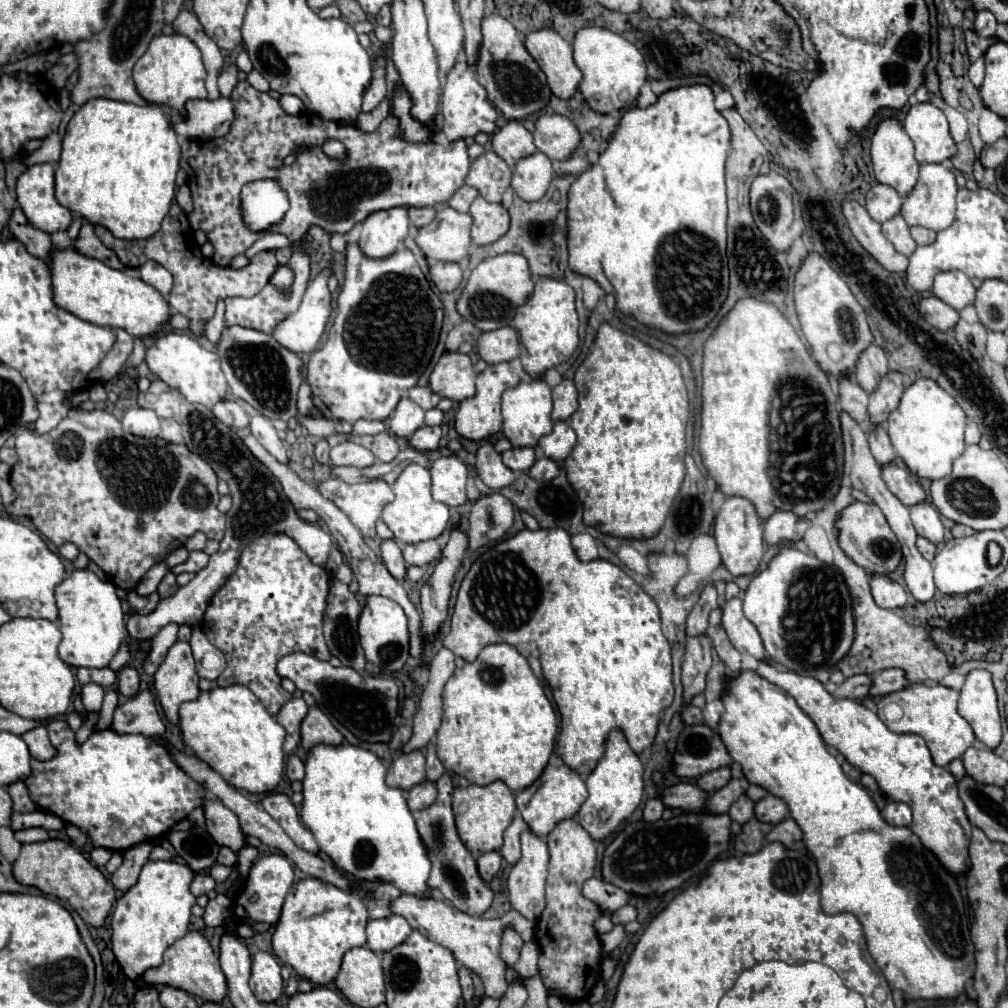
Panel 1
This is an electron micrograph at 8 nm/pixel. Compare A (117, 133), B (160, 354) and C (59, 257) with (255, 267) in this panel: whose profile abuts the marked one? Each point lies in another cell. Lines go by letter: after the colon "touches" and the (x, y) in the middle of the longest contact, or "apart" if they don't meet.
A: touches (140, 238)
B: touches (194, 336)
C: touches (168, 304)

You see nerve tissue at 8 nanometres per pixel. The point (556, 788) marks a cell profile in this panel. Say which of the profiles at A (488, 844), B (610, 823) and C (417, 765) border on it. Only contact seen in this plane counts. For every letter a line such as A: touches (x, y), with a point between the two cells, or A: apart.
A: touches (515, 803)
B: touches (586, 796)
C: apart

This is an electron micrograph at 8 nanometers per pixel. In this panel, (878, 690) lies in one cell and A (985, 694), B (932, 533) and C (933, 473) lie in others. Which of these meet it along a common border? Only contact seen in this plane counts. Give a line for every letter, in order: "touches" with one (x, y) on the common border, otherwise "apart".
A: apart
B: apart
C: apart

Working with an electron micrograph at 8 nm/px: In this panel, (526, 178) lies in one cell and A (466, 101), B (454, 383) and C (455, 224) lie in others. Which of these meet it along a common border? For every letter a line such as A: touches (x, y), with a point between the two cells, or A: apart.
A: apart
B: apart
C: apart

